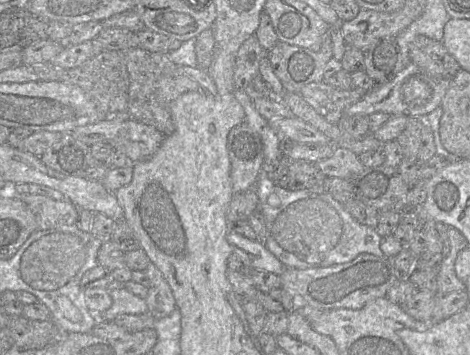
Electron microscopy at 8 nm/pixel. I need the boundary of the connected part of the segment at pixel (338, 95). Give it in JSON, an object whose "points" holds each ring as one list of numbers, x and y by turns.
{"points":[[326,81,309,83,300,90,302,98,331,124,338,124,345,110,358,102,363,93,337,89]]}

